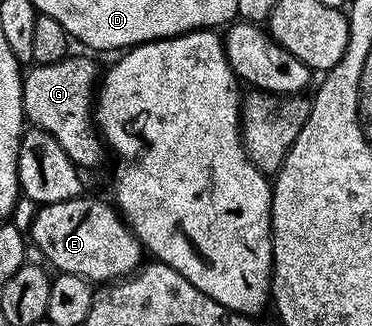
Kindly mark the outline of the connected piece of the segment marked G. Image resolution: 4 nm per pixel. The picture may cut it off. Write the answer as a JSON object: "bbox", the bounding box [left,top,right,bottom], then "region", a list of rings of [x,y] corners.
{"bbox":[23,56,105,167],"region":[[[68,56],[59,62],[45,64],[44,66],[35,64],[30,67],[31,71],[23,74],[23,116],[24,119],[34,129],[49,132],[61,148],[65,148],[65,156],[73,160],[76,167],[95,166],[105,155],[105,143],[95,125],[93,117],[93,103],[97,93],[97,83],[101,78],[101,70],[95,67],[95,62],[91,58],[74,58]]]}

